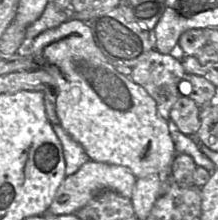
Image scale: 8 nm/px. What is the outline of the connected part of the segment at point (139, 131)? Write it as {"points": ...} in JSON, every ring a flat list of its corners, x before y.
{"points":[[70,18,32,40,29,56,36,68,49,73,56,81,58,96,56,112,65,131,78,142,89,158,96,162,127,167,136,178,159,174,162,193,167,189,171,166,177,153,169,125,158,113,147,91,131,78,119,73,95,44,87,22]]}

